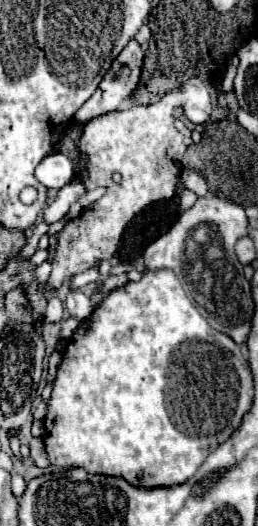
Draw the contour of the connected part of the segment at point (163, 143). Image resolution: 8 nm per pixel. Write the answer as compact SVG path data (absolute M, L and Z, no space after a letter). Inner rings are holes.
M162 101L154 105L132 105L124 111L114 111L88 121L82 129L78 147L82 153L86 153L88 161L94 161L94 165L90 163L88 169L90 177L84 181L86 189L106 187L108 191L94 203L94 207L84 209L80 217L66 223L66 227L60 231L48 289L60 287L64 279L94 267L100 259L110 259L128 221L146 205L160 199L170 199L176 193L180 159L186 151L184 137L174 127L172 109ZM114 171L122 173L120 183L112 183Z

